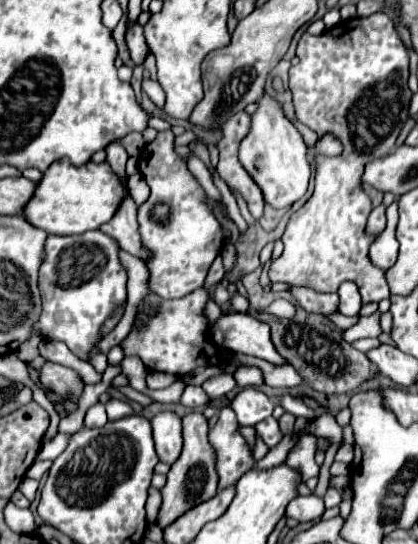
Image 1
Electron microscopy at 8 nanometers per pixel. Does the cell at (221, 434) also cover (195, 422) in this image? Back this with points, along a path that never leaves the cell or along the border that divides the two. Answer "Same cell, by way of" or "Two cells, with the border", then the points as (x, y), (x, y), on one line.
Two cells, with the border (211, 429), (209, 432), (209, 438), (212, 447), (214, 447), (215, 449), (215, 464), (216, 471), (219, 475), (219, 490)

